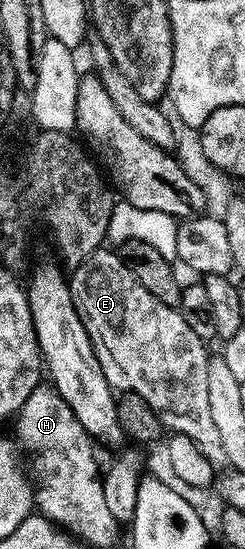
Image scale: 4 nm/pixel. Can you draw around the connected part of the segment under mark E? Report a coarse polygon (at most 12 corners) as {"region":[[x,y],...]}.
{"region":[[100,247],[72,303],[110,388],[226,465],[207,342]]}

